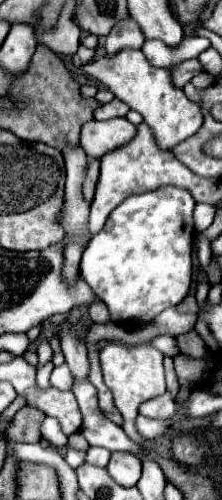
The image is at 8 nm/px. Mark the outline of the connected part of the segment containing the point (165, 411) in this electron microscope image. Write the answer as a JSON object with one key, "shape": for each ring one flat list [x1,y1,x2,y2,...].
{"shape":[[168,390,163,395,142,403,138,409,140,415,154,419,168,419,174,415,174,411,176,411,176,403]]}

